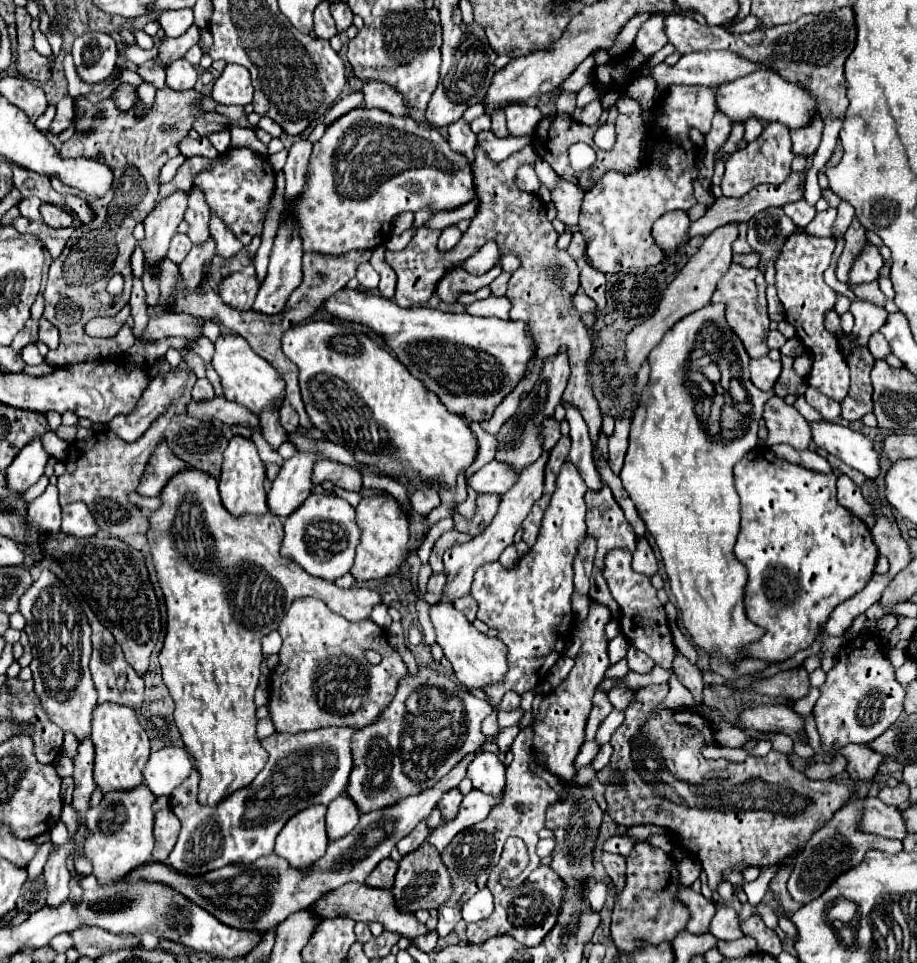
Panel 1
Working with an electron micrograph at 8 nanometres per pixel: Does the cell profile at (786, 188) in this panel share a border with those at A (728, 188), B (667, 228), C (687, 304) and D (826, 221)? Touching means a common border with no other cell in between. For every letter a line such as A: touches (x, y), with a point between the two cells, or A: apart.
A: touches (756, 186)
B: touches (688, 230)
C: touches (721, 225)
D: apart

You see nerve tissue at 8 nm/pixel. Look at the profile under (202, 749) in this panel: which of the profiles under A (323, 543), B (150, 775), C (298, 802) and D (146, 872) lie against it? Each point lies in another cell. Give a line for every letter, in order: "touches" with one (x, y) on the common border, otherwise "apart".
A: touches (295, 561)
B: touches (190, 755)
C: touches (242, 786)
D: apart

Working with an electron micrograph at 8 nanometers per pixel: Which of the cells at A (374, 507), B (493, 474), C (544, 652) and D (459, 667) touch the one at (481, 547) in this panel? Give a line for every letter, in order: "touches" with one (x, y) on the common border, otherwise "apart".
A: apart
B: touches (513, 485)
C: touches (476, 571)
D: touches (443, 602)

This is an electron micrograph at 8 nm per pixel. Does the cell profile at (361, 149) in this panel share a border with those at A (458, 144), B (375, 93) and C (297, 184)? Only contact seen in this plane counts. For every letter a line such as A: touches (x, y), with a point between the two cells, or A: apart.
A: touches (458, 152)
B: touches (387, 112)
C: touches (304, 174)

